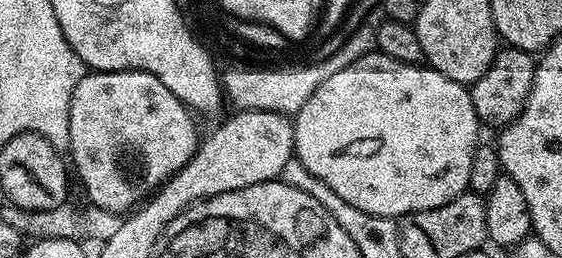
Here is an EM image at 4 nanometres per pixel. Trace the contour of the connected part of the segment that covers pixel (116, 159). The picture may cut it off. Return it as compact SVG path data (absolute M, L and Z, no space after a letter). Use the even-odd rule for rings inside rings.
M144 70L85 73L84 78L78 80L78 88L74 88L74 96L70 100L68 150L72 154L71 165L75 175L77 172L80 176L91 205L123 215L155 194L164 182L192 159L196 147L200 145L202 138L196 135L195 120L193 111L180 102L166 84L162 84L158 76L147 74Z

